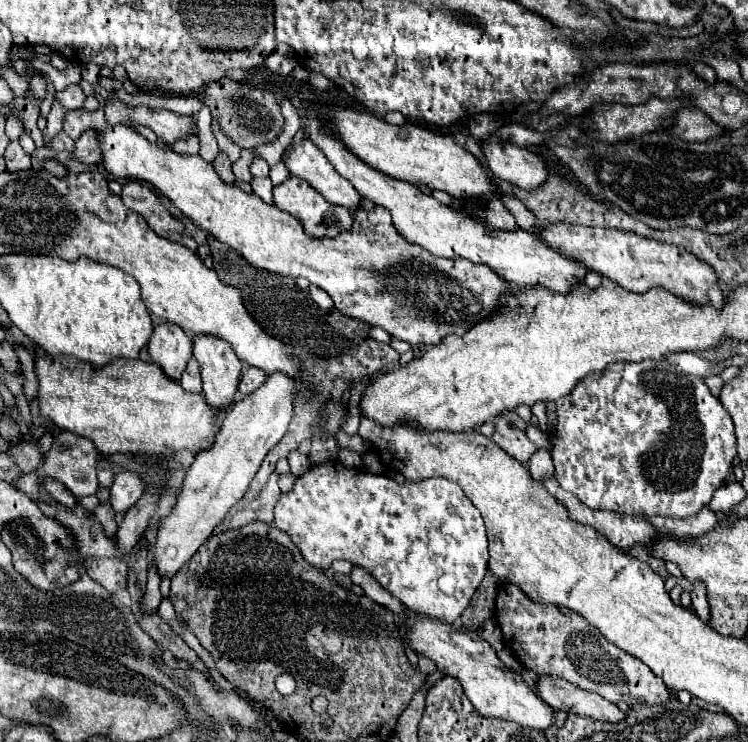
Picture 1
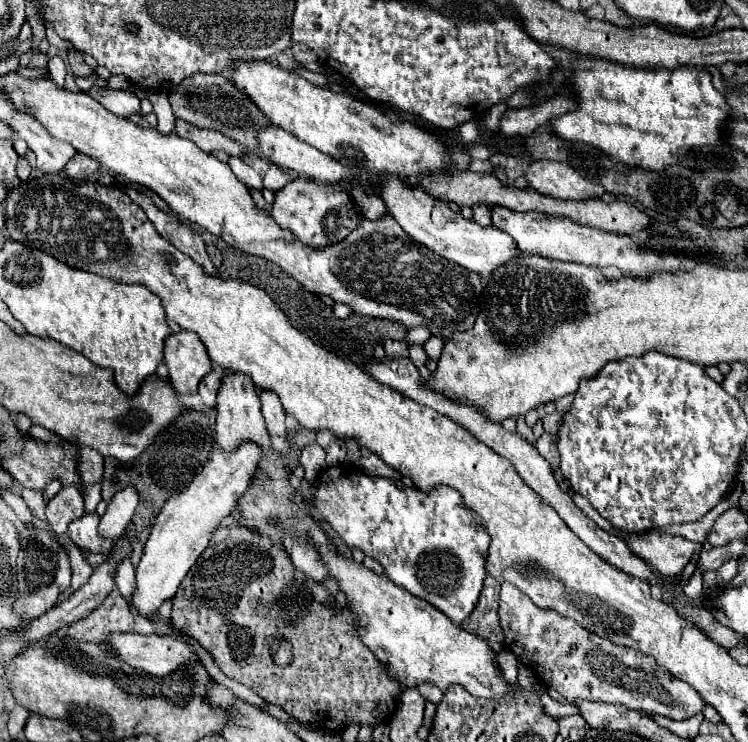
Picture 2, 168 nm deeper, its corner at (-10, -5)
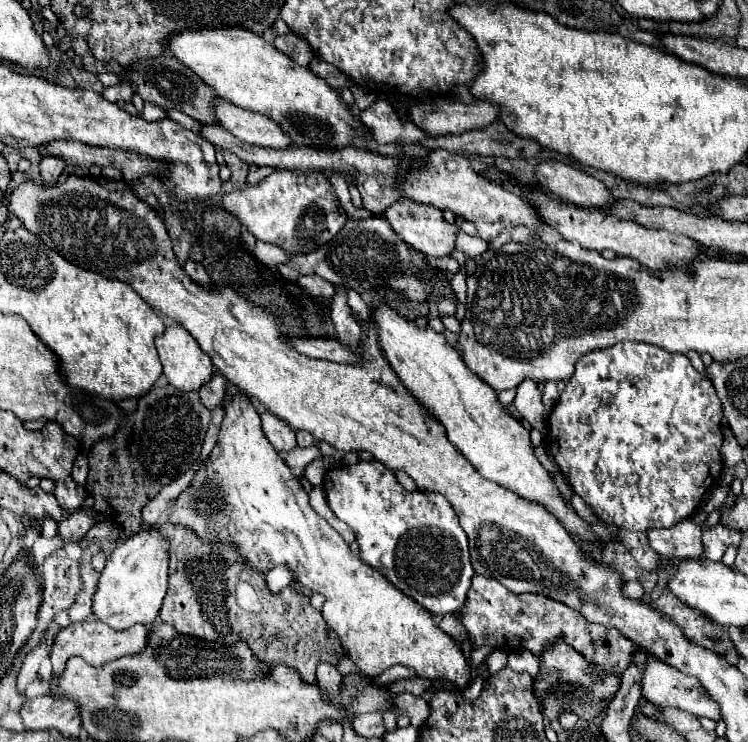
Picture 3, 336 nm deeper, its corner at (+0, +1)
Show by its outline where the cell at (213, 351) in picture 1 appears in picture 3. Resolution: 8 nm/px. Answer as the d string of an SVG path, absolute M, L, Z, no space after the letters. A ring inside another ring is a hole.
M240 393L226 401L216 447L212 449L208 461L204 461L198 469L190 487L174 499L174 511L168 521L194 529L204 541L232 543L240 549L242 557L252 569L268 571L274 565L288 565L296 581L300 581L314 593L324 595L324 621L334 629L334 633L340 637L342 647L368 677L378 677L394 665L404 665L414 669L420 679L428 679L432 683L444 683L446 679L458 689L470 687L472 669L462 653L462 645L458 645L454 637L444 633L422 605L406 597L382 573L374 571L360 557L356 557L350 551L348 543L326 523L326 519L322 519L310 507L308 493L302 489L298 477L266 439L260 427L260 415L246 395Z

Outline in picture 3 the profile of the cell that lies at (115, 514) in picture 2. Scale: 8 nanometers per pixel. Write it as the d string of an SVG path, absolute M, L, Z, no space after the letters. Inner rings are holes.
M80 509L68 519L62 519L58 523L58 535L62 541L80 541L94 527L94 511L96 509Z

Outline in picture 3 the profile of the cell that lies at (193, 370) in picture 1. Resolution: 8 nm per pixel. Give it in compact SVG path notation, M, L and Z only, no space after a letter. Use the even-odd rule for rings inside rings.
M214 371L214 377L200 387L198 395L200 395L202 405L206 405L208 409L214 409L216 405L220 405L224 401L224 395L226 395L226 379L218 371Z

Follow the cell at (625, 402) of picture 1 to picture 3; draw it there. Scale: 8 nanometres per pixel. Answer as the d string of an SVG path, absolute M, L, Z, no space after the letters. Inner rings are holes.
M630 341L618 343L608 349L590 351L576 363L576 371L566 383L566 389L560 393L560 399L548 419L548 451L552 453L562 475L568 479L572 491L578 493L602 521L614 523L618 525L618 529L626 529L626 531L648 531L652 527L672 527L680 519L690 517L700 507L706 491L720 479L720 471L722 471L720 447L722 447L722 417L724 417L722 413L724 413L722 403L716 395L714 385L706 375L698 373L692 367L686 355L670 353L666 349L658 349L656 345L646 345L646 343L630 343Z

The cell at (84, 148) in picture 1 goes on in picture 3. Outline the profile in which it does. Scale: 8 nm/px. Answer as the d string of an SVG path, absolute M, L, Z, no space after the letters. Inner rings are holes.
M44 157L42 165L40 165L42 183L44 185L54 185L56 179L64 173L64 167L66 167L66 163L62 159L58 159L58 157Z

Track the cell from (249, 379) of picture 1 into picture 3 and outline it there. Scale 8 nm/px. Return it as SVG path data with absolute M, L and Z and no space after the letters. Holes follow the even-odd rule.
M270 411L260 413L260 417L262 417L262 429L276 451L290 451L296 447L294 431L280 417L274 417Z

